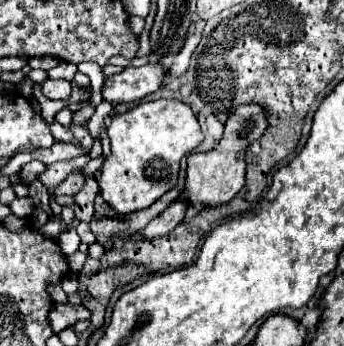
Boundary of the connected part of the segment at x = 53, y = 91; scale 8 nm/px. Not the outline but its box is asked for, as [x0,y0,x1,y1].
[43,78,73,100]

